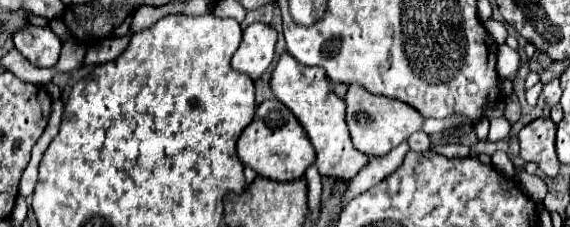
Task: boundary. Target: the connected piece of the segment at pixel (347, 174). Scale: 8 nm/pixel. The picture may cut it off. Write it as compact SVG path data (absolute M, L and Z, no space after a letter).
M284 53L272 73L270 87L272 87L274 95L296 115L296 119L304 127L310 143L316 149L316 167L318 167L320 175L352 181L356 177L356 173L368 165L370 157L356 151L352 145L348 127L344 123L346 105L342 99L338 99L334 95L332 85L326 79L326 73L322 67L306 67L306 65L298 63L292 55Z

